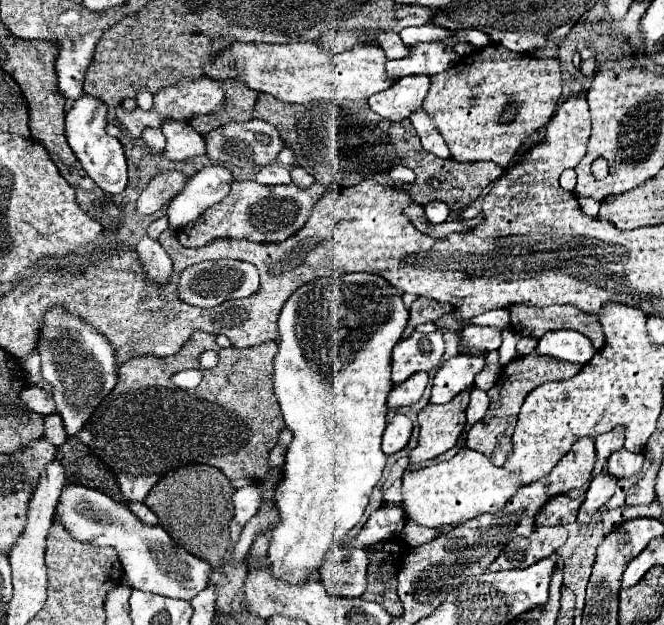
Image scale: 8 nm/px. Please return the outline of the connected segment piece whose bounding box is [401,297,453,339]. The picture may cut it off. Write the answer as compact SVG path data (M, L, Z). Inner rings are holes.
M417 297L413 303L411 303L411 309L409 309L409 323L401 335L401 339L407 339L411 337L411 333L415 331L415 327L419 323L425 323L425 321L435 321L439 319L443 313L451 311L453 305L449 303L439 303L435 299L429 299L429 297Z

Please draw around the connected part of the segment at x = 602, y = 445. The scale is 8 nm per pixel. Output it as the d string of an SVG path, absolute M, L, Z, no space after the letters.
M611 431L611 433L605 433L601 437L595 439L595 453L597 453L597 463L595 463L595 469L589 477L589 481L597 475L603 473L607 461L609 461L609 455L619 451L623 447L623 439L621 439L621 431Z

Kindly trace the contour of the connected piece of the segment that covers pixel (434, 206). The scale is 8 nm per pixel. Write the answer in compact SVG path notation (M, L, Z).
M431 201L425 205L425 215L431 223L441 223L449 215L449 207L443 201Z

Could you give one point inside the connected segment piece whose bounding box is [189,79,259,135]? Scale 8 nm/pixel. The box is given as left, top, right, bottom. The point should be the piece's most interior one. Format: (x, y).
(239, 100)

